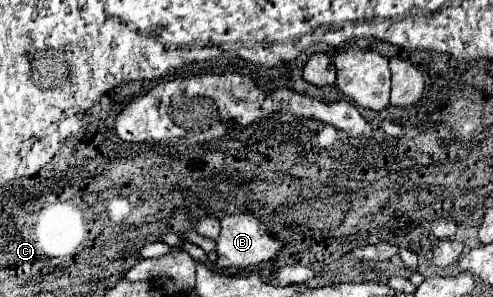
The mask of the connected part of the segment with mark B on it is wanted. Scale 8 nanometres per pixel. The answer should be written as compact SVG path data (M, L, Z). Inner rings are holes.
M240 209L236 213L230 213L230 215L220 215L220 235L216 239L216 253L218 253L218 259L216 259L216 267L218 269L246 269L246 267L256 267L264 261L270 261L276 257L276 253L280 251L282 243L278 239L274 239L268 229L248 211Z

